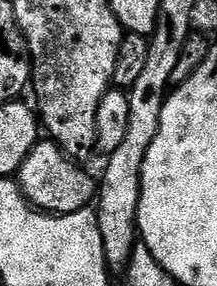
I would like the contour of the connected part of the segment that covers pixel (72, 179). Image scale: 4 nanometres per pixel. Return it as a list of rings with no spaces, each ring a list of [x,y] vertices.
[[[39,140],[28,152],[24,164],[18,169],[16,181],[22,194],[30,201],[30,205],[48,214],[71,214],[77,210],[87,209],[95,201],[100,189],[99,183],[86,170],[78,170],[79,163],[69,158],[52,140]]]

